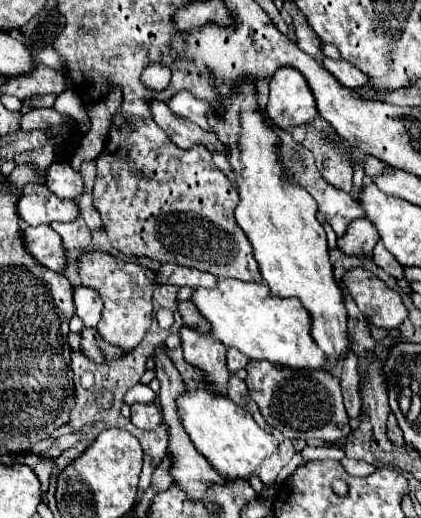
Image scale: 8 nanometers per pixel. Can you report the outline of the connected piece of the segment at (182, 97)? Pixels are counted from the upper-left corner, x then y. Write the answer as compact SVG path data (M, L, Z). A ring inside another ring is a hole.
M181 90L177 92L169 104L167 104L177 116L181 118L187 118L195 124L199 124L203 130L209 130L209 122L207 122L207 102L203 100L197 100L193 94L189 94L187 90Z

